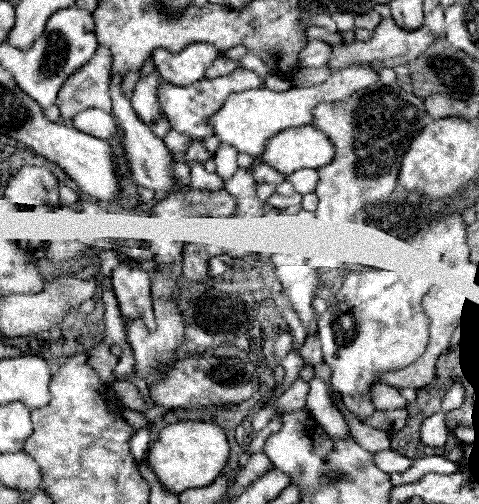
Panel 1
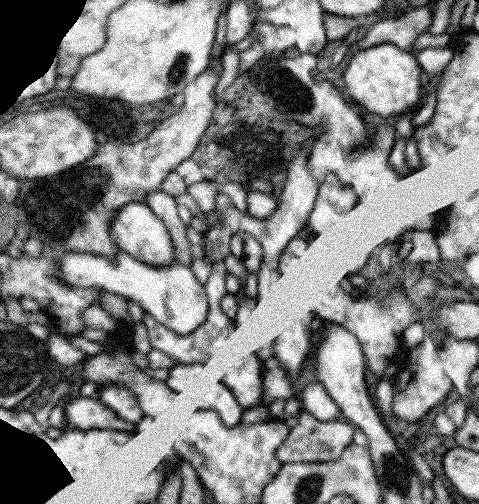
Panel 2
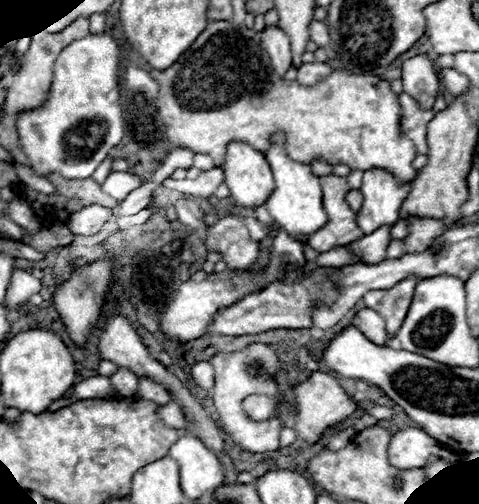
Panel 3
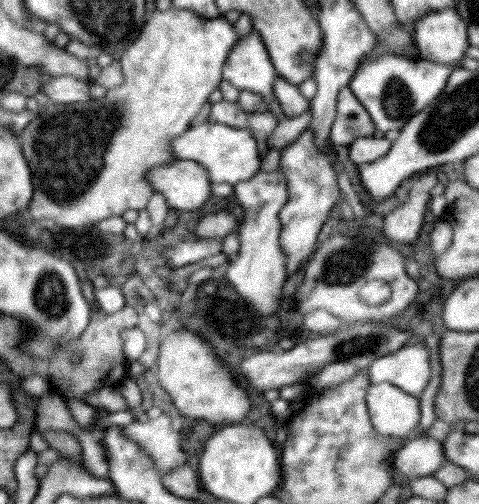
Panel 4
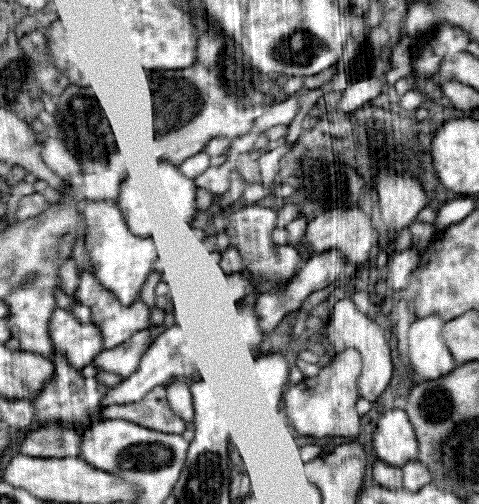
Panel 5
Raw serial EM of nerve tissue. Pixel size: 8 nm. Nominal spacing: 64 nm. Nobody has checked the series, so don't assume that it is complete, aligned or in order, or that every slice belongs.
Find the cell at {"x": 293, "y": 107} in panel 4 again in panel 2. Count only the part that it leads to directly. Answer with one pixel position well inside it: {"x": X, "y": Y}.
{"x": 278, "y": 384}

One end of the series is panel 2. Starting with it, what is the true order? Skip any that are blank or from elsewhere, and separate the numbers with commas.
2, 1, 5, 3, 4

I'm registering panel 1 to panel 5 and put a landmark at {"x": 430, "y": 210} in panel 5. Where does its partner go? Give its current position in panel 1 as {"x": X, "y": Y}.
{"x": 146, "y": 408}

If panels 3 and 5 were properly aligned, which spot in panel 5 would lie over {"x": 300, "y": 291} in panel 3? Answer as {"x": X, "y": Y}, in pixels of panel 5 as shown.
{"x": 245, "y": 316}

